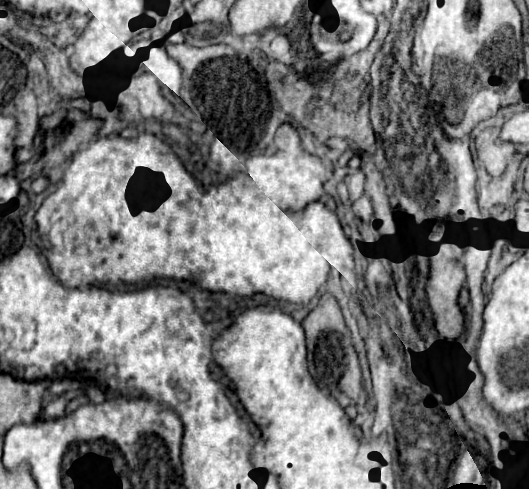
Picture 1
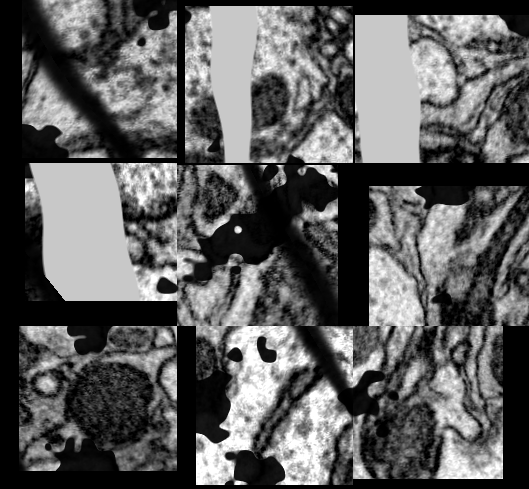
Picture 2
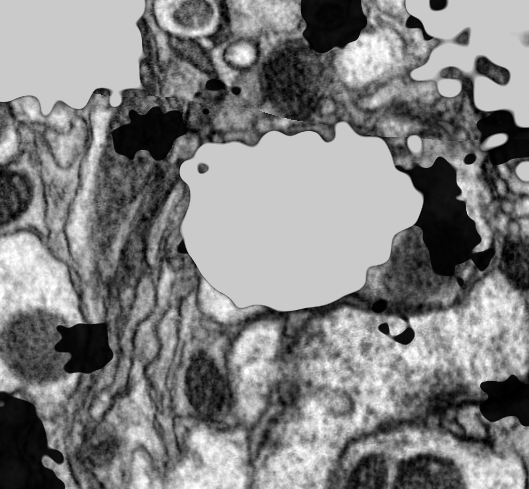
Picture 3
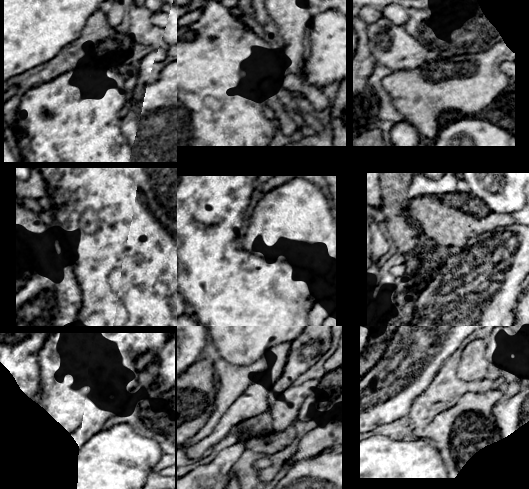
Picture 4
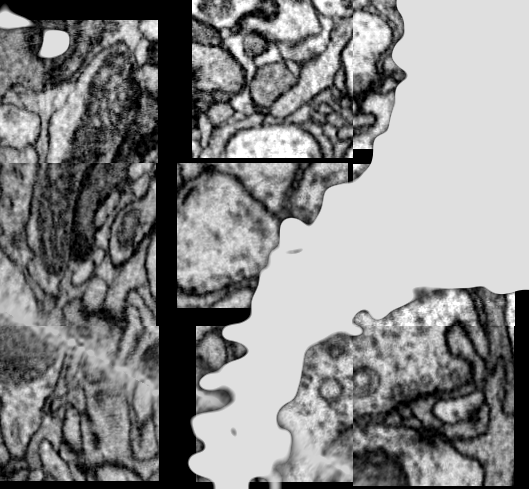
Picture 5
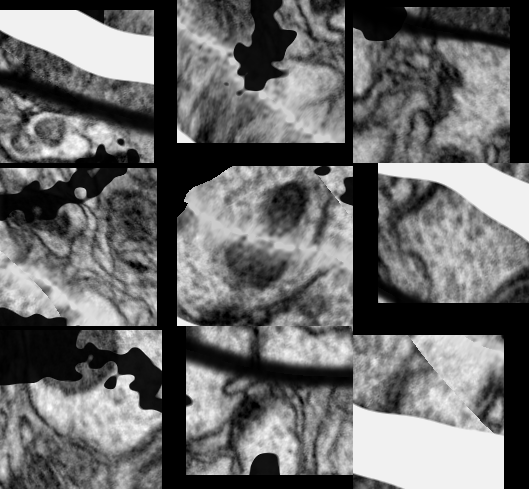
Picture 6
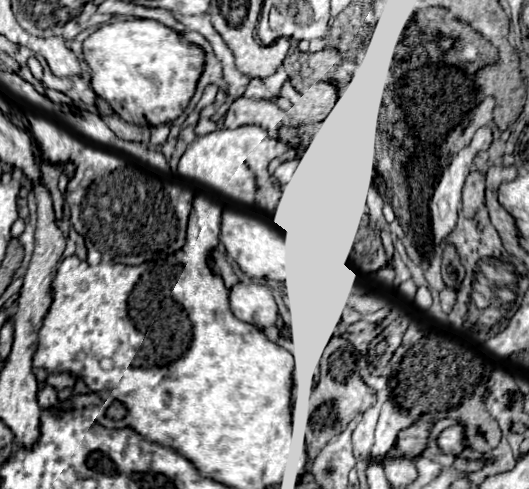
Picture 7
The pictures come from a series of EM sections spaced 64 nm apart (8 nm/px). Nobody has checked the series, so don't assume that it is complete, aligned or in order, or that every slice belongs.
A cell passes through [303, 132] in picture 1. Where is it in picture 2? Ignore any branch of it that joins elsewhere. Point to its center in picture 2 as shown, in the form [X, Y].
[111, 407]

